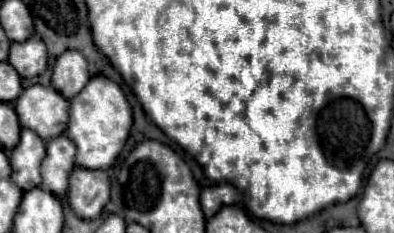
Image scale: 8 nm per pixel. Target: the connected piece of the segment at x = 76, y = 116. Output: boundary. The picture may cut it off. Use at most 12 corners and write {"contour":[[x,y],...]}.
{"contour":[[93,76],[71,100],[77,166],[109,168],[133,114],[121,86]]}

